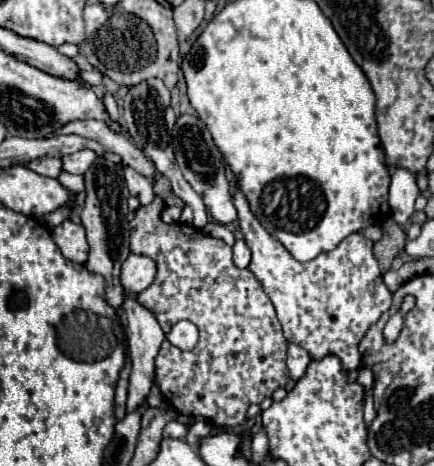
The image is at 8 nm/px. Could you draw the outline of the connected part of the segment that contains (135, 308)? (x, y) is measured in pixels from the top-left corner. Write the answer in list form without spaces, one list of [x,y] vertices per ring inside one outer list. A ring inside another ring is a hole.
[[[126,295],[126,303],[124,303],[124,313],[126,313],[126,333],[128,333],[128,343],[130,343],[130,359],[132,359],[132,373],[130,373],[130,387],[128,387],[128,401],[126,401],[126,413],[136,411],[136,407],[140,407],[146,401],[146,395],[152,387],[152,379],[154,379],[154,359],[158,355],[158,349],[162,345],[162,341],[166,339],[166,335],[162,333],[160,325],[156,323],[154,315],[142,307],[132,295]]]

